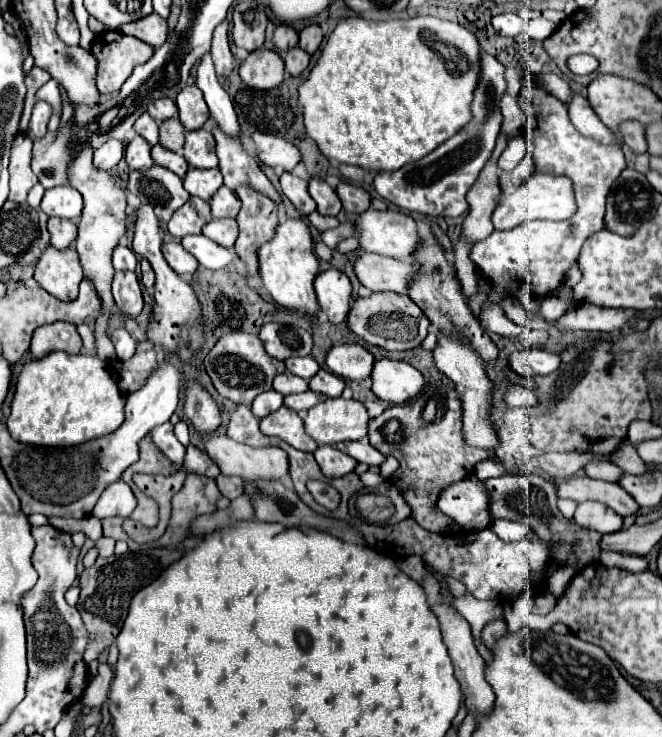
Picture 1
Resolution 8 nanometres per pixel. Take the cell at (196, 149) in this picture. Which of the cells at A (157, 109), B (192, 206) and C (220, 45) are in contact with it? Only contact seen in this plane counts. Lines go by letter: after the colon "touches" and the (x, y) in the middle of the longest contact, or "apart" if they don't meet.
A: apart
B: apart
C: apart

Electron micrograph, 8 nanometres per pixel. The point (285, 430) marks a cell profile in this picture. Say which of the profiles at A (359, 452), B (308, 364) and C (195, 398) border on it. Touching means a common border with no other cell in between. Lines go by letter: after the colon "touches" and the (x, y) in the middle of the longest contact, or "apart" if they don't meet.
A: apart
B: apart
C: apart

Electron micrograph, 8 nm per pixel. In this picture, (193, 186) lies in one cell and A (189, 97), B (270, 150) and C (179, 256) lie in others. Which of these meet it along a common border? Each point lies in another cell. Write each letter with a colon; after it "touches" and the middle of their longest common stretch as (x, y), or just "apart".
A: apart
B: apart
C: apart

